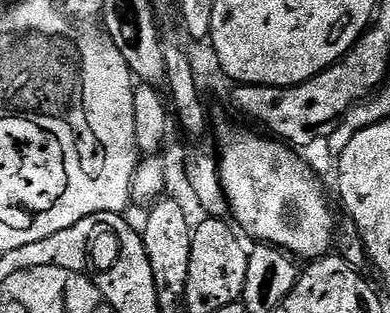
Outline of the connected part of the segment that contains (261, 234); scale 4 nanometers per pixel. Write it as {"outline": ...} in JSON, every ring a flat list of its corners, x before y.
{"outline":[[233,120,217,124,215,152,221,165,221,185,236,227,246,237,254,236,254,241,272,244,305,262,330,255,339,220,333,217,320,178,303,157,293,153,296,151,290,145,272,135,263,135]]}

